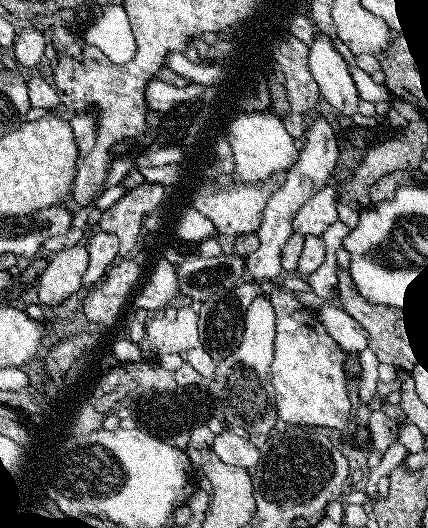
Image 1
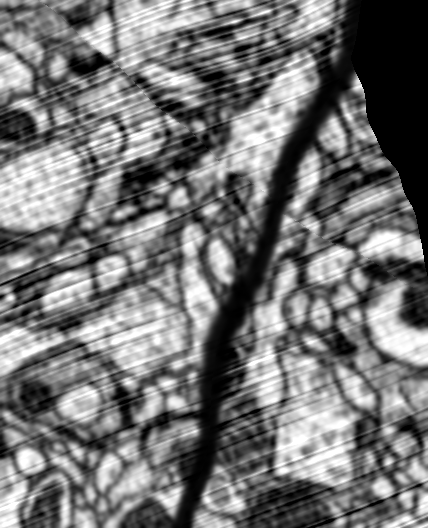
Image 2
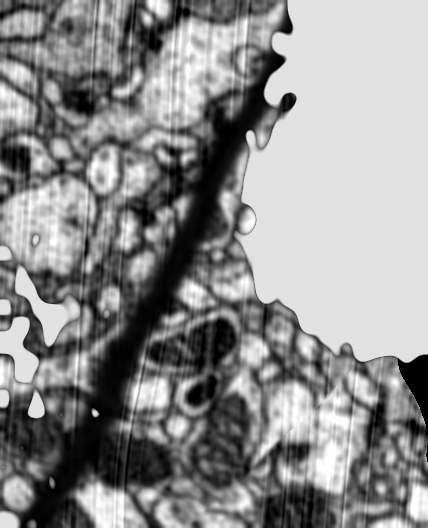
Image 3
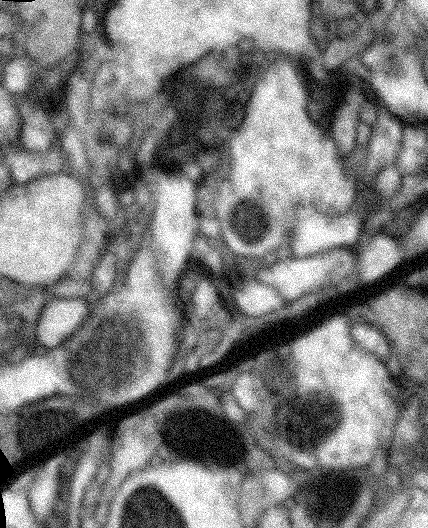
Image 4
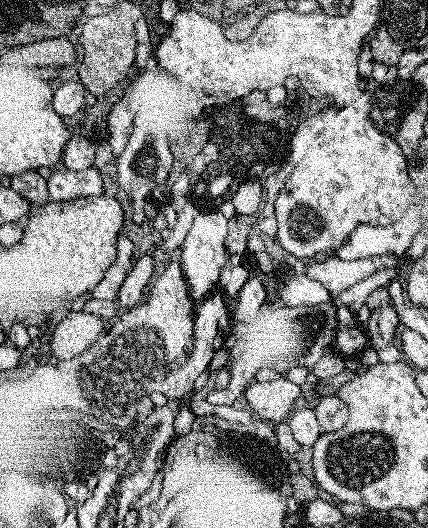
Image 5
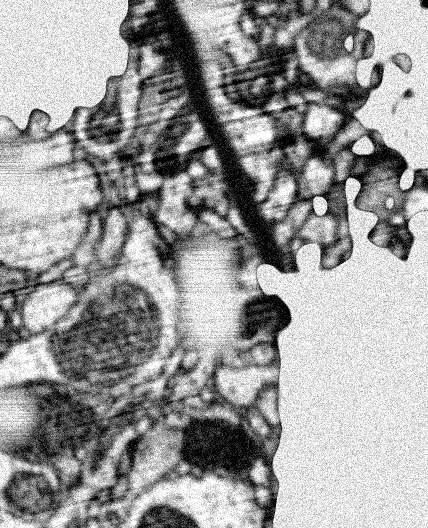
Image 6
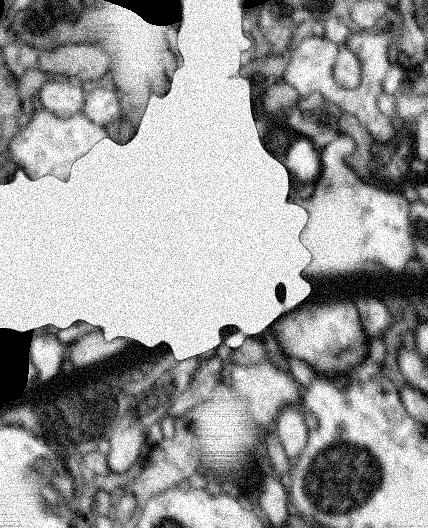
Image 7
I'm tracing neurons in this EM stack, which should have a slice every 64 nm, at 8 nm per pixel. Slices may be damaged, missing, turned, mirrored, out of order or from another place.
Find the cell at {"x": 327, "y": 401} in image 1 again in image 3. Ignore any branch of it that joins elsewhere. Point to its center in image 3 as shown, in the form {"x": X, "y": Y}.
{"x": 328, "y": 433}

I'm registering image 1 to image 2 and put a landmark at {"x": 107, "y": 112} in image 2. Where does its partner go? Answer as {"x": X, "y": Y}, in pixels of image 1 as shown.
{"x": 87, "y": 87}

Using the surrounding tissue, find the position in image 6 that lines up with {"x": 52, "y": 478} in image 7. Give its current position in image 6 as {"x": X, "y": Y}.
{"x": 32, "y": 489}

